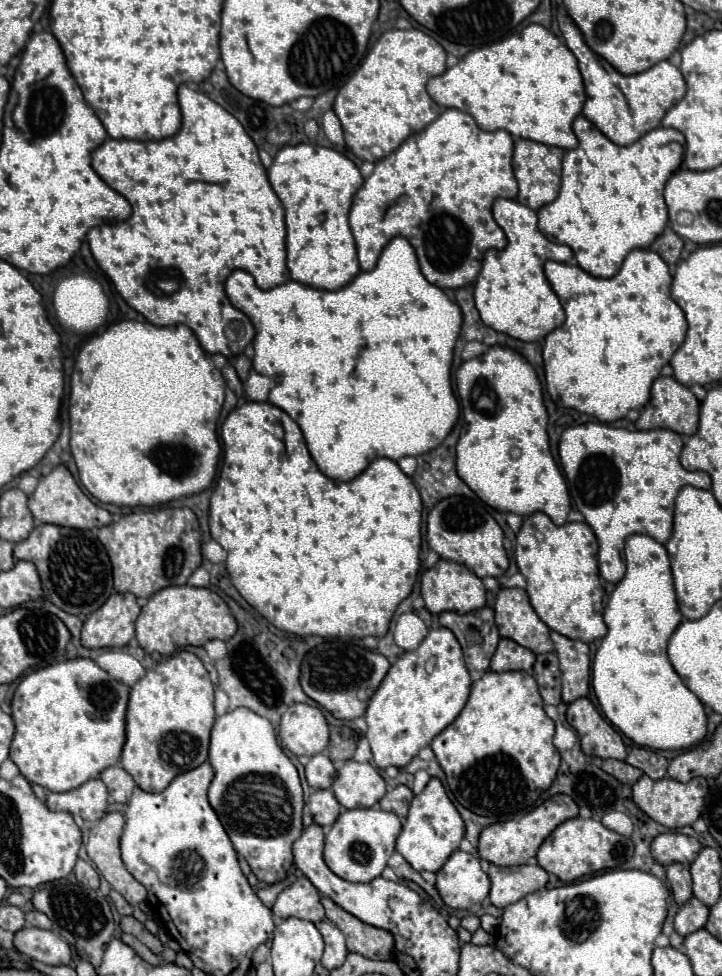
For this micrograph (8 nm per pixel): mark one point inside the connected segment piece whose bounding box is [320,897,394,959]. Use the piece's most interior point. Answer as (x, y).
(371, 942)

